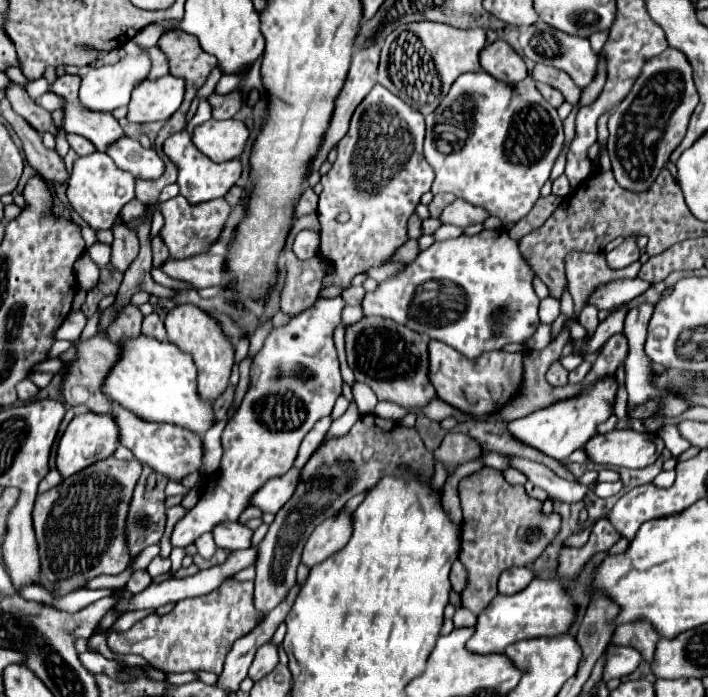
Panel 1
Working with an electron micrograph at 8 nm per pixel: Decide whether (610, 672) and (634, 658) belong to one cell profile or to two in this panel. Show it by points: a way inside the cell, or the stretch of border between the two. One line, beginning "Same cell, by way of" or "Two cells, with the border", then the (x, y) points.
Same cell, by way of (622, 665)

